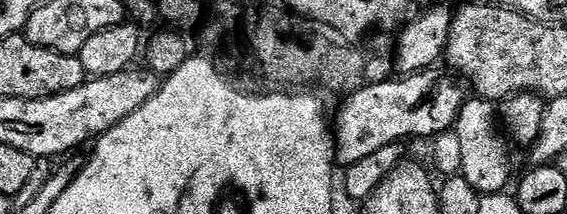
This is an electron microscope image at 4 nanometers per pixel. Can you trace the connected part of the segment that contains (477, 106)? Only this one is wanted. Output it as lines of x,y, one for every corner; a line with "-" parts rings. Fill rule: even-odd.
478,97
466,100
453,131
459,135
457,154
460,174
482,196
502,194
511,175
511,159
499,126
496,106

